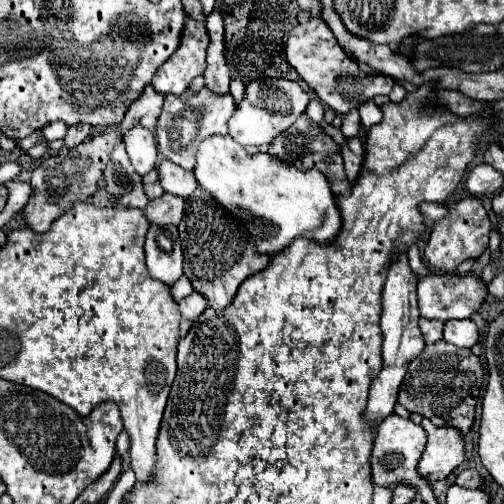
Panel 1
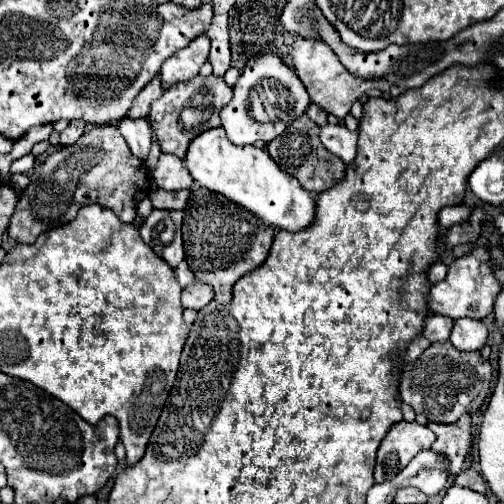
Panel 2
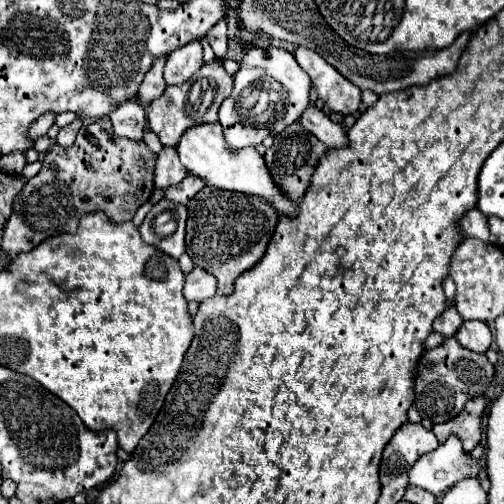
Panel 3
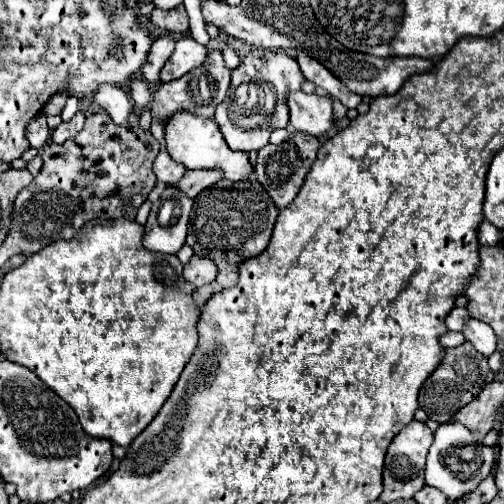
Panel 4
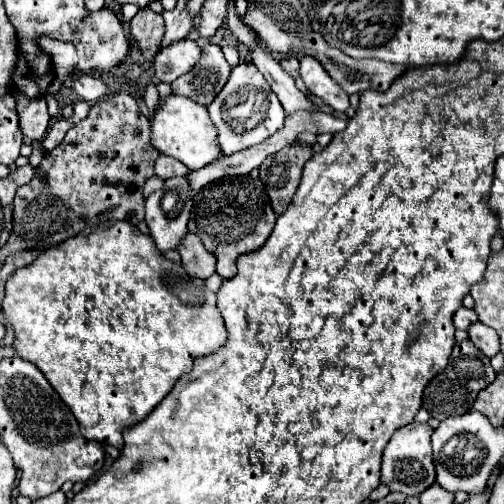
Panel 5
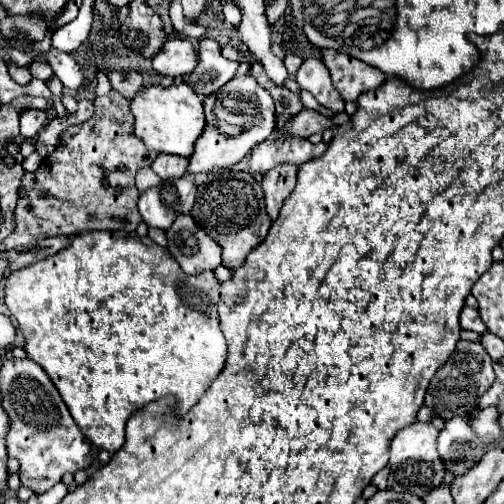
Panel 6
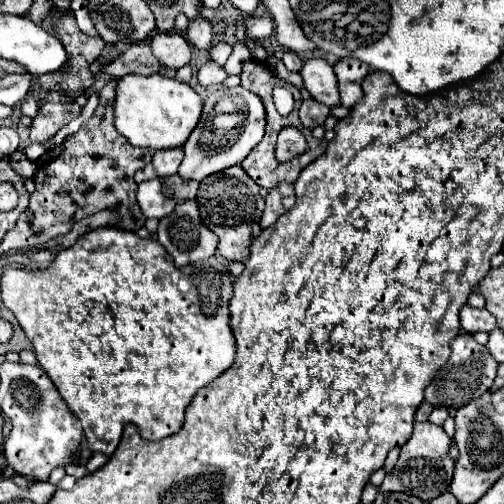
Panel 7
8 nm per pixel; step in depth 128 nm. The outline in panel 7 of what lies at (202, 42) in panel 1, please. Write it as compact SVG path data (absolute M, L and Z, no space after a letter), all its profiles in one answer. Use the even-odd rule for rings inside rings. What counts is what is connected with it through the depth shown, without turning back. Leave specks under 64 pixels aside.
M178 32L156 34L152 38L150 46L152 46L154 56L160 60L160 64L166 68L172 68L172 70L182 68L192 60L192 46Z

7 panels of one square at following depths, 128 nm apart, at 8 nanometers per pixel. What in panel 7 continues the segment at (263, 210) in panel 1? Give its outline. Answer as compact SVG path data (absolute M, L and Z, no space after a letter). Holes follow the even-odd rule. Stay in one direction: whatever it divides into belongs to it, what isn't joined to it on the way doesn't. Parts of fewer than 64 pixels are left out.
M126 74L118 80L114 112L118 132L128 138L132 146L142 146L150 150L182 148L184 140L188 140L192 128L196 128L200 120L202 98L188 84L166 78L162 74Z

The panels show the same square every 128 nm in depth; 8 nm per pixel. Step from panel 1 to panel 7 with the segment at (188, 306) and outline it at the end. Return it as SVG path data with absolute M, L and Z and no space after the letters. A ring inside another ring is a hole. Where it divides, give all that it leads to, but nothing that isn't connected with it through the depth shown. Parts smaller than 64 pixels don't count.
M196 200L178 204L170 216L160 220L158 242L174 258L176 268L216 254L216 234L202 224Z

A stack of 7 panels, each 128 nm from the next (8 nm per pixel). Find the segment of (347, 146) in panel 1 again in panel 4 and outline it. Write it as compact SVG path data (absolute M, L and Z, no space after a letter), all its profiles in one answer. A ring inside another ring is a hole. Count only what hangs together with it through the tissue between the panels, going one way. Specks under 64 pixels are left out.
M294 92L288 96L288 108L290 108L290 124L300 132L324 138L326 132L334 126L330 98Z

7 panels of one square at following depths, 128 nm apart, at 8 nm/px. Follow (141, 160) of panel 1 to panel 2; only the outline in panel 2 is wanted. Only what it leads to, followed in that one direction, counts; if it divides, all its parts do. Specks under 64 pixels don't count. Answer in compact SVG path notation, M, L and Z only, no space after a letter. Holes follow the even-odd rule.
M124 118L124 120L120 120L118 130L124 136L124 140L128 142L132 154L138 160L146 160L150 146L152 146L152 130L150 130L148 120L146 118L138 118L138 120Z

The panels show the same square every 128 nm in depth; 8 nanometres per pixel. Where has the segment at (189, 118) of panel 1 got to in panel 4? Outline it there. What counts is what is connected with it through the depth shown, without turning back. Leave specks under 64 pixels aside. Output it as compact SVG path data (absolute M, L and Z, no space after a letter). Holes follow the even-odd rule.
M212 50L212 52L208 52L208 58L200 68L194 68L192 72L188 72L180 80L160 84L160 88L154 92L154 98L150 104L152 118L160 120L160 124L166 124L176 112L184 112L184 110L192 112L196 116L214 118L214 110L224 100L228 86L230 86L230 70L226 68L226 64L222 60L222 52Z

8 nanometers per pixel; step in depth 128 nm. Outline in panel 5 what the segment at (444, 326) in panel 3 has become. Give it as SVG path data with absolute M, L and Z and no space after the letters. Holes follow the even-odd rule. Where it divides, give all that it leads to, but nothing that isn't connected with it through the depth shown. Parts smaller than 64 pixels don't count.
M458 308L456 310L456 314L454 314L454 326L458 328L458 330L466 330L472 322L476 322L478 320L478 316L476 316L476 312L474 310L468 310L468 308Z

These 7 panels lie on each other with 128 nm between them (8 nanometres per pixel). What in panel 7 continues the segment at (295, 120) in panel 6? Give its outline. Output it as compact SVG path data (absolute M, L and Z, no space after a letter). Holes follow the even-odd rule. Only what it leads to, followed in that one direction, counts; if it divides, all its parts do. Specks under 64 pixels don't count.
M312 98L304 100L300 106L300 122L308 130L314 130L316 126L324 126L324 120L328 114L330 114L330 108L326 108L324 104L318 104Z

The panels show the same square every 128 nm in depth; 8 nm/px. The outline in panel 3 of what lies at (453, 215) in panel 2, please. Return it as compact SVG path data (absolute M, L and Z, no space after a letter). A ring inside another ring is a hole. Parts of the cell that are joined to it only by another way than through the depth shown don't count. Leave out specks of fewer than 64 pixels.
M472 208L468 210L460 220L458 220L458 230L464 238L468 236L474 236L474 238L480 238L480 240L488 240L488 222L486 222L486 216L478 210L478 208Z

